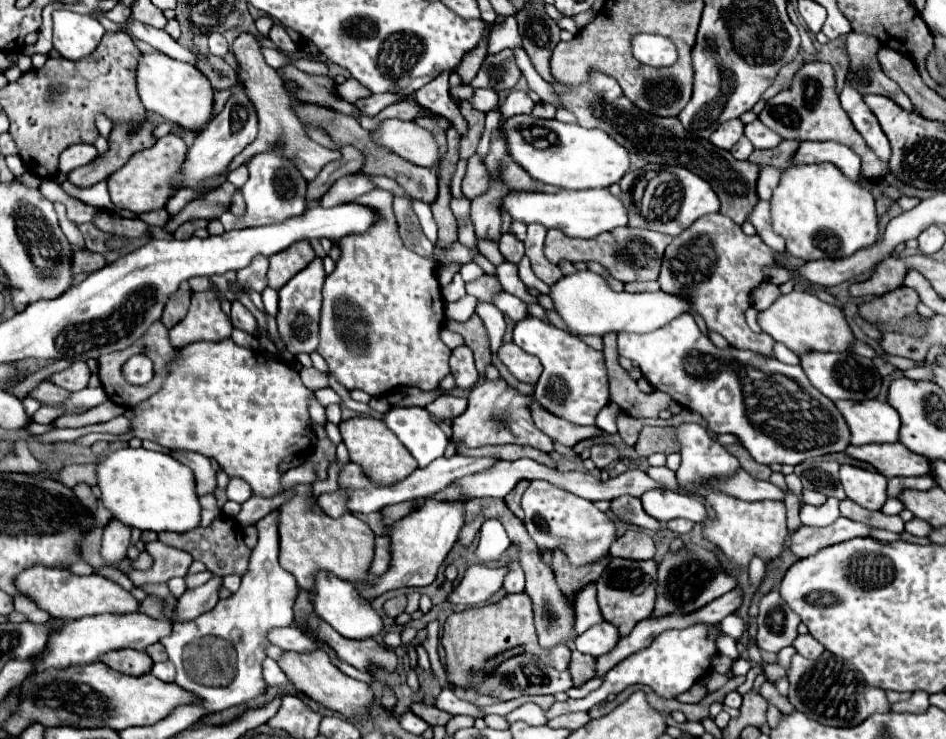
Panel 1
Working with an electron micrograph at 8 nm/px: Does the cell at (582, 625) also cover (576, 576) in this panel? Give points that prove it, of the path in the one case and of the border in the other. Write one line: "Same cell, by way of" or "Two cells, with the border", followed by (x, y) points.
Two cells, with the border (571, 600), (573, 598), (573, 595), (576, 594), (577, 591), (581, 590), (582, 586), (585, 586), (587, 583), (590, 582), (596, 582)

